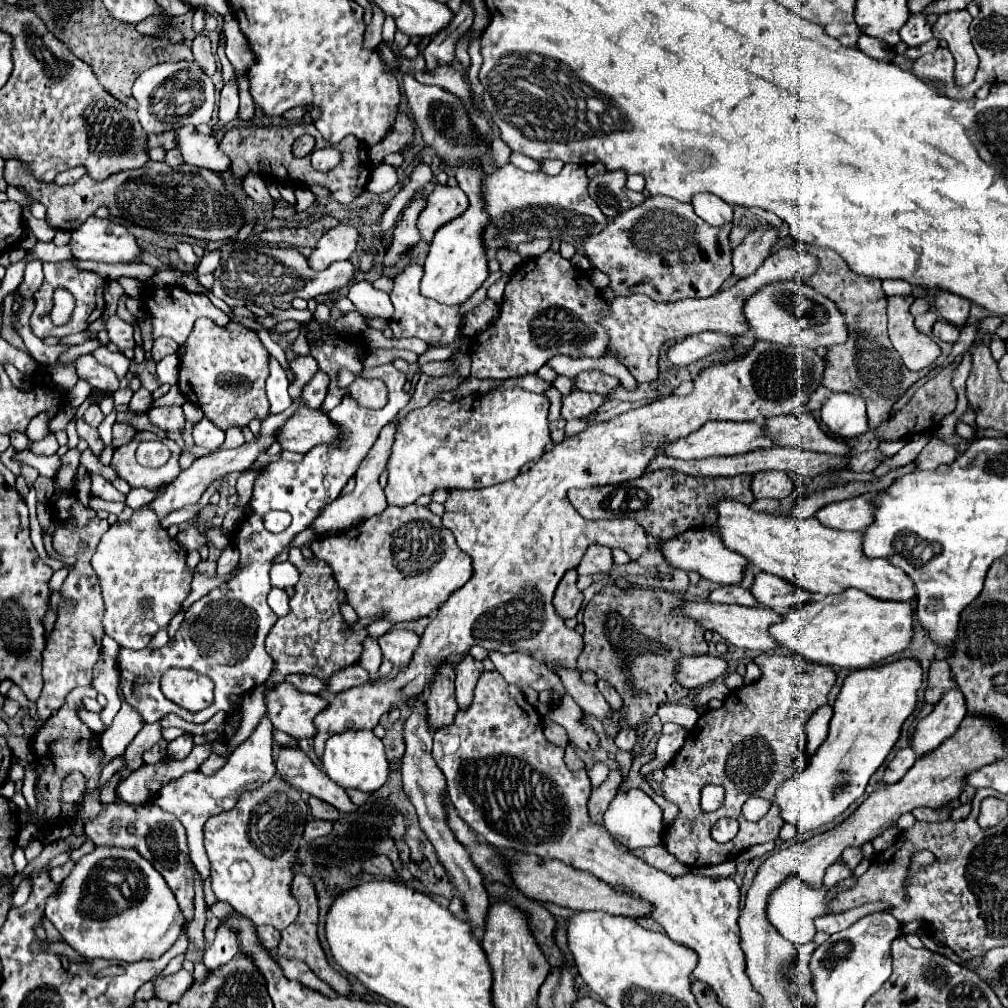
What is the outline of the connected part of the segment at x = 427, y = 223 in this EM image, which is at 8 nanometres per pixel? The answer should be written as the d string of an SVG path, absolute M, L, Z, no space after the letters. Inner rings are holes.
M436 185L418 217L420 237L430 243L434 233L468 209L468 197L460 187Z

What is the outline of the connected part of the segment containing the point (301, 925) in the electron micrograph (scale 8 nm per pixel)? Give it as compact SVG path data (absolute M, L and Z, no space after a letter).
M298 873L294 875L294 883L292 883L292 895L300 901L300 917L296 917L296 921L286 927L282 931L282 941L278 945L278 953L286 959L300 959L300 961L306 961L308 967L322 979L326 981L338 995L350 995L352 989L350 989L350 983L346 977L342 977L336 969L332 969L332 965L328 963L326 959L326 953L320 945L320 939L318 939L318 897L316 897L316 889L314 889L314 883L310 881L310 877Z

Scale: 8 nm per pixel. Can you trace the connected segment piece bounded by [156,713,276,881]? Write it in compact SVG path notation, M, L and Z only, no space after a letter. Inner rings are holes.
M264 713L258 727L254 729L254 733L230 753L226 765L218 773L214 773L210 777L202 775L200 771L186 773L180 779L164 785L156 797L156 803L160 803L160 807L164 807L164 811L172 811L184 823L184 827L188 831L190 859L196 867L200 881L206 881L210 877L210 863L208 863L208 857L206 857L206 851L202 845L202 827L204 827L206 819L210 819L212 815L218 815L222 811L230 811L236 805L240 791L250 791L252 787L260 787L260 783L266 783L266 779L270 779L276 773L272 731L274 731L272 721Z

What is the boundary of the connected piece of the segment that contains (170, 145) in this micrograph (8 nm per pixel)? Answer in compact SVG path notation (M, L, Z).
M166 131L166 133L160 133L160 135L148 135L148 147L162 147L166 151L174 149L176 147L176 135L174 131Z

